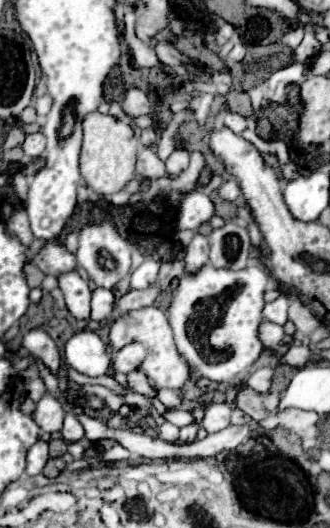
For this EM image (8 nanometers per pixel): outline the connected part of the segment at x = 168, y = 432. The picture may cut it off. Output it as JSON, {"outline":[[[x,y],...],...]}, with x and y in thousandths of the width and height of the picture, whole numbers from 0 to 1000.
{"outline":[[[500,799],[494,807],[482,807],[482,826],[506,837],[530,837],[542,830],[542,811],[524,807],[518,799]]]}

